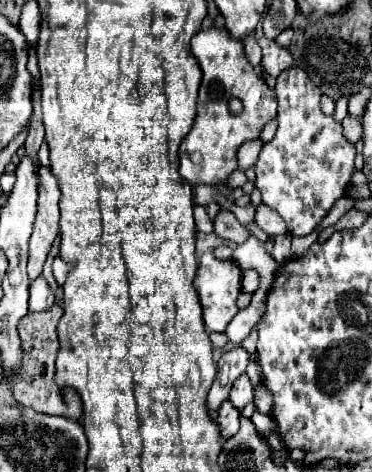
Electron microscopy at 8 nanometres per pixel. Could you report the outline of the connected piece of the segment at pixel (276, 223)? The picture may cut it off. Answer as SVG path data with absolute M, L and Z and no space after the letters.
M264 204L256 206L256 224L268 236L284 236L284 234L288 234L288 230L286 230L284 220L280 218L280 214L276 214L276 210L272 210L272 208L264 206Z

